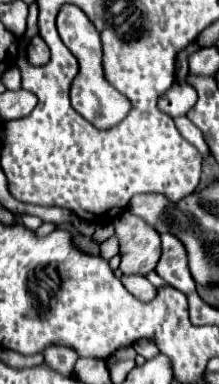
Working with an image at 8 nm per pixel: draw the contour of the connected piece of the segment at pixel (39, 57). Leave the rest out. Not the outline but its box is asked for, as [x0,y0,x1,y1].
[26,36,50,64]

